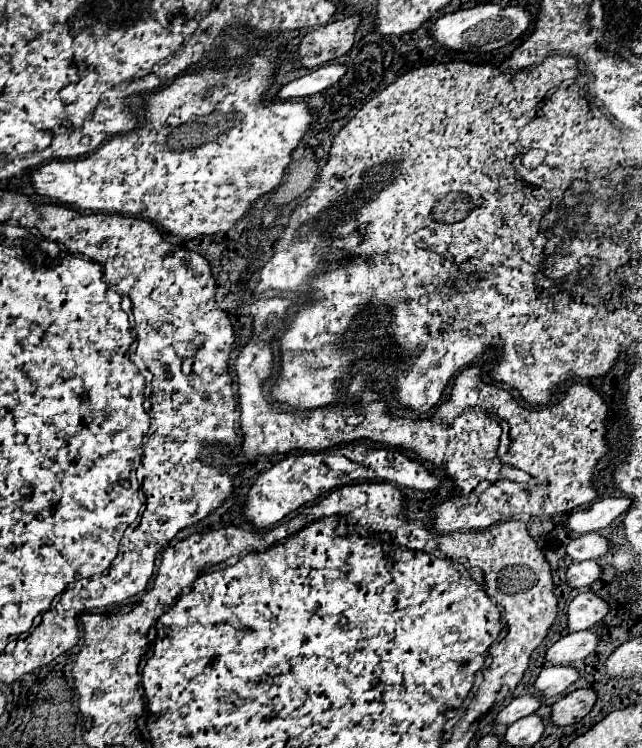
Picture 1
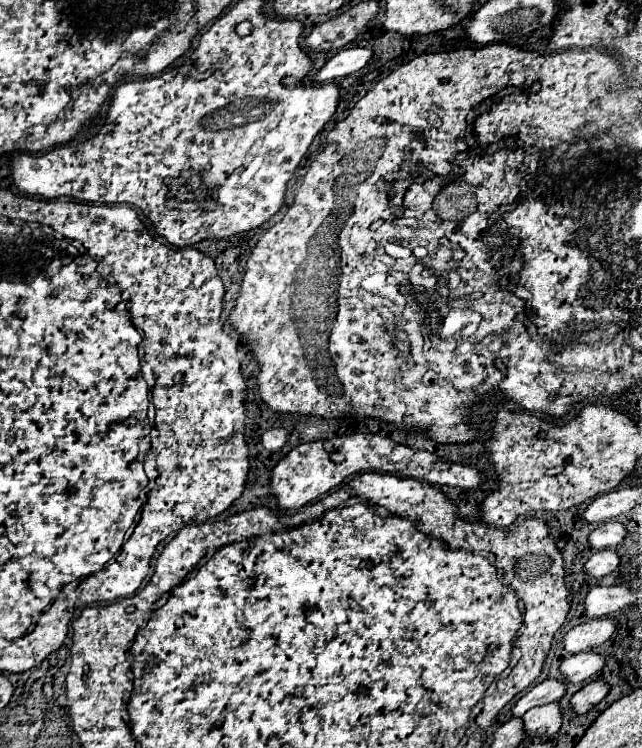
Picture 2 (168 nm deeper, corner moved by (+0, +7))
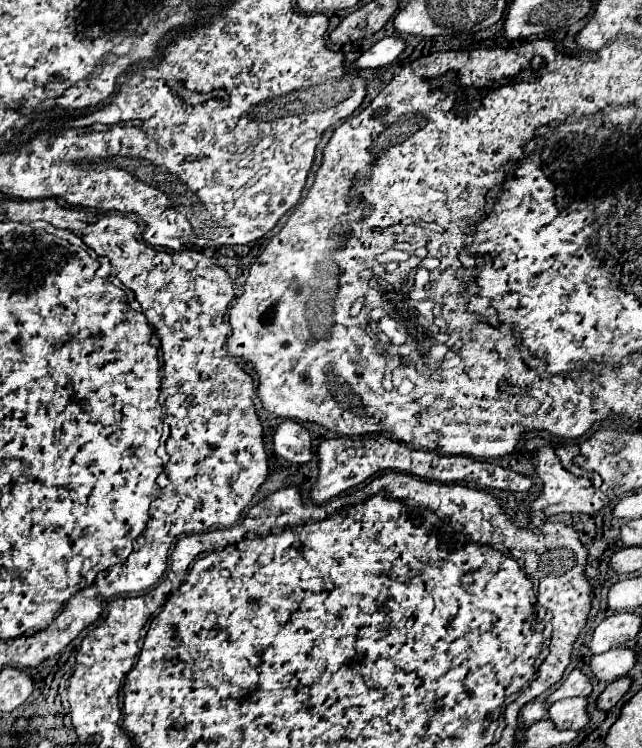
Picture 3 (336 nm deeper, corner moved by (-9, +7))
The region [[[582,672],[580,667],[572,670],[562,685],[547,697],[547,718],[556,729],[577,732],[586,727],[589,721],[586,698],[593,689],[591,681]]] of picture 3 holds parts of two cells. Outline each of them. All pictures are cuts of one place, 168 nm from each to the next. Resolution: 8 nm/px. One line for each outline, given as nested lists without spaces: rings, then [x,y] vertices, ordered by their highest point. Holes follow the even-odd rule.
[[[580,667],[572,670],[570,675],[564,679],[562,685],[560,685],[550,697],[547,697],[546,703],[552,705],[552,703],[566,698],[587,698],[593,689],[590,683],[591,681],[589,681],[589,678],[582,672]]]
[[[585,697],[566,698],[549,705],[547,718],[556,729],[580,731],[586,727],[589,717],[586,712]]]

